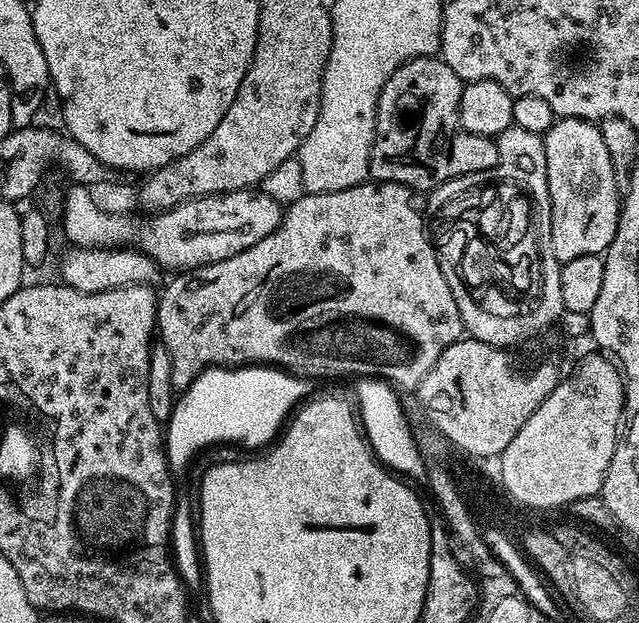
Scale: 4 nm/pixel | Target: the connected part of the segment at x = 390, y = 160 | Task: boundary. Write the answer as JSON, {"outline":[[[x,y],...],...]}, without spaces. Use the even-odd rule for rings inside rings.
{"outline":[[[438,55],[418,56],[405,63],[385,82],[377,106],[375,119],[375,141],[371,147],[372,181],[404,184],[409,189],[435,188],[446,180],[458,181],[460,176],[470,176],[472,172],[490,173],[498,169],[499,146],[492,137],[478,136],[467,132],[459,121],[459,107],[464,81],[449,70],[449,66]]]}

